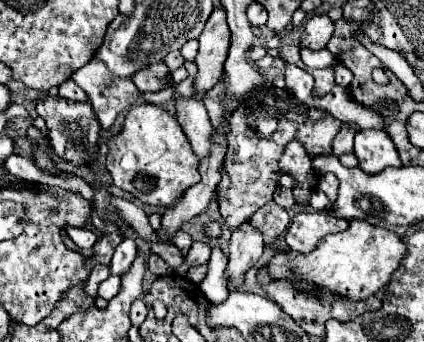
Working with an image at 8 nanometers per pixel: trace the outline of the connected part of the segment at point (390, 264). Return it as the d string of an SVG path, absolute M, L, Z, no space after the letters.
M351 220L349 228L325 236L319 242L319 248L309 254L299 254L293 250L277 252L269 262L269 272L277 278L297 280L297 288L311 290L311 286L325 286L333 294L349 296L363 300L373 296L381 288L385 288L393 276L393 272L401 266L407 256L407 246L399 234L387 228L379 228L369 224L367 220Z

